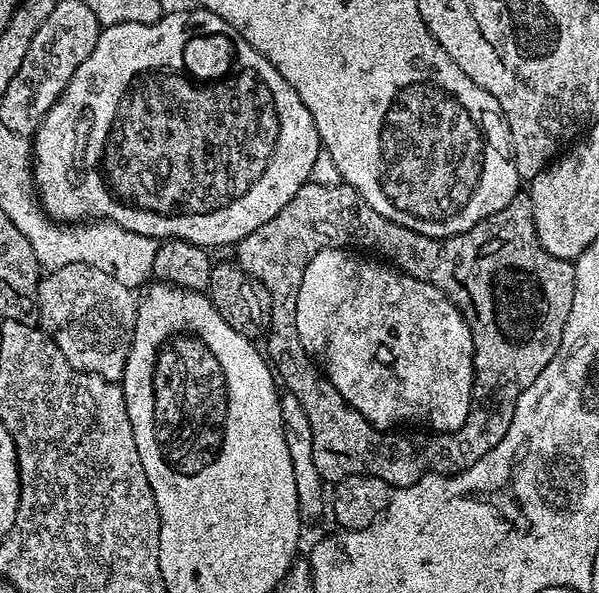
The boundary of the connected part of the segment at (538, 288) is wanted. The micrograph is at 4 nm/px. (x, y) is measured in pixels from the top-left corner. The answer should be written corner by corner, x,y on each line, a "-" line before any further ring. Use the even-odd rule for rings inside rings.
308,181
280,212
267,220
267,224
255,228
255,232
238,240
235,243
236,250
236,265
261,284
270,296
271,309
267,314
267,358
280,385
293,394
299,404
303,404
303,412
307,412
307,420
311,420
315,468
319,468
319,476
327,484
339,483
347,476
375,476
386,482
390,488
400,488
415,484
425,474
458,474
471,468
471,464
483,460
483,456
487,456
487,452
491,452
491,448
495,448
495,444
499,444
499,440
507,436
507,428
511,428
515,404
521,393
531,388
531,384
535,384
539,372
543,372
543,368
551,364
555,352
559,352
563,328
571,312
571,300
575,300
575,265
570,259
556,258
542,248
535,232
533,205
525,192
518,192
499,212
487,216
467,232
452,234
450,238
432,238
379,216
379,212
375,212
355,188
344,184
324,186
-
342,248
356,248
378,259
388,260
405,278
414,278
417,282
426,282
439,288
439,292
443,292
456,304
458,312
471,328
473,403
469,406
467,420
453,433
382,433
358,410
351,408
351,404
347,404
343,396
339,396
339,392
321,373
321,367
303,348
303,340
299,340
299,328
295,324
295,308
299,304
299,284
303,284
303,272
320,250

